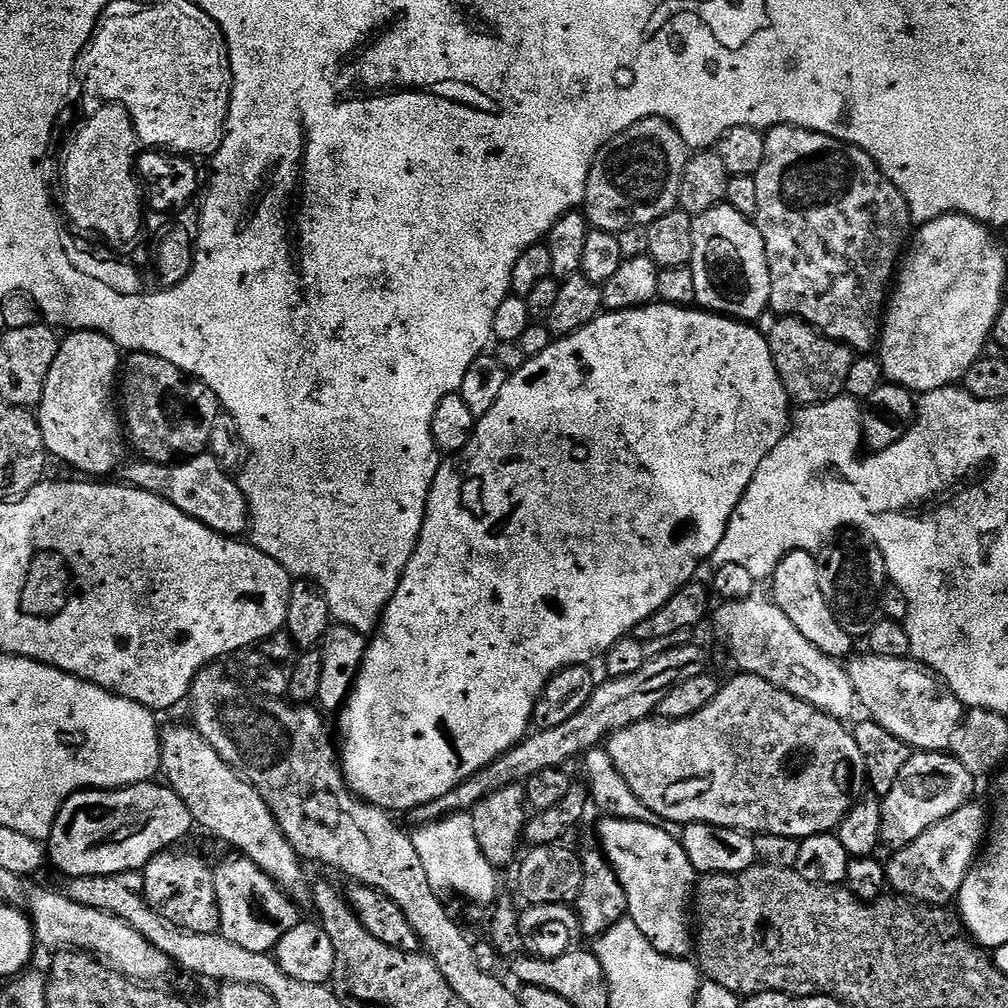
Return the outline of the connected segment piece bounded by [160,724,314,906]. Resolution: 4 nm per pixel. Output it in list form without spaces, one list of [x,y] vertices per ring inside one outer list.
[[[167,724],[161,729],[160,740],[161,755],[161,773],[166,777],[168,786],[173,788],[176,793],[186,802],[187,809],[190,810],[193,821],[212,832],[216,837],[224,840],[226,843],[234,846],[235,851],[247,857],[254,862],[259,869],[272,881],[274,881],[293,901],[305,906],[313,901],[314,888],[310,882],[303,866],[303,859],[297,854],[297,851],[290,846],[289,840],[282,834],[281,827],[278,826],[277,819],[266,806],[265,800],[251,783],[245,780],[240,773],[236,772],[221,757],[220,754],[208,742],[200,736],[200,733],[191,725],[186,724]]]

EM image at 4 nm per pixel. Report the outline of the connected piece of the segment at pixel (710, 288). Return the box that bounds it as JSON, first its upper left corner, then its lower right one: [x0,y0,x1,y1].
[690,202,770,322]

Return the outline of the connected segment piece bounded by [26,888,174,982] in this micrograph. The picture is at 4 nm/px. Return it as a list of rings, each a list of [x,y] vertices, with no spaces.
[[[36,888],[28,896],[27,915],[30,917],[34,936],[51,950],[72,949],[89,952],[91,956],[107,964],[116,972],[141,982],[160,982],[174,964],[168,956],[158,950],[150,941],[138,934],[134,926],[122,922],[114,914],[106,914],[102,910],[94,910],[90,906],[82,906],[74,902],[67,894],[60,896],[56,892],[43,892]]]

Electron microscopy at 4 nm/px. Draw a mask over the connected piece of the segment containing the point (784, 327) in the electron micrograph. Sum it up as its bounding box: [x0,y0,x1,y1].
[766,316,854,405]

